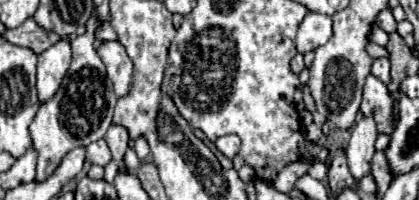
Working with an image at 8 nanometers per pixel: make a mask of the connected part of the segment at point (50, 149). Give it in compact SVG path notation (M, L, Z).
M84 33L82 37L76 37L74 41L70 41L70 45L72 45L70 69L68 69L58 93L50 101L42 103L42 107L38 109L38 113L30 125L30 135L34 141L32 147L38 153L38 167L36 167L38 183L48 179L48 175L52 175L52 171L56 171L56 167L60 165L60 159L68 151L72 151L76 147L86 147L86 145L102 139L106 129L112 123L112 113L114 113L114 105L116 105L118 97L114 95L110 79L108 79L108 87L106 87L106 67L104 67L102 59L98 57L92 43L94 43L94 33L92 35Z

